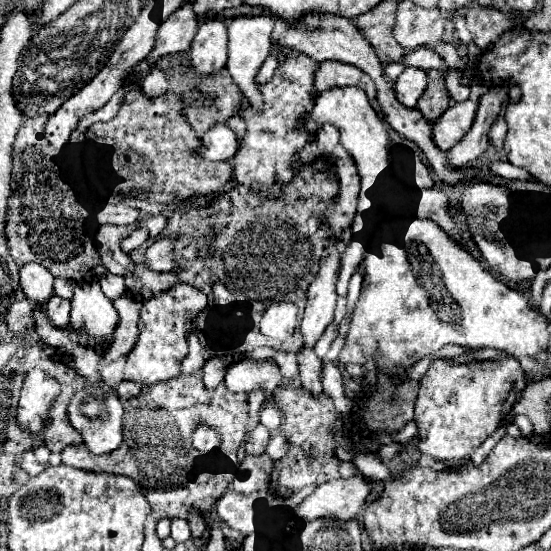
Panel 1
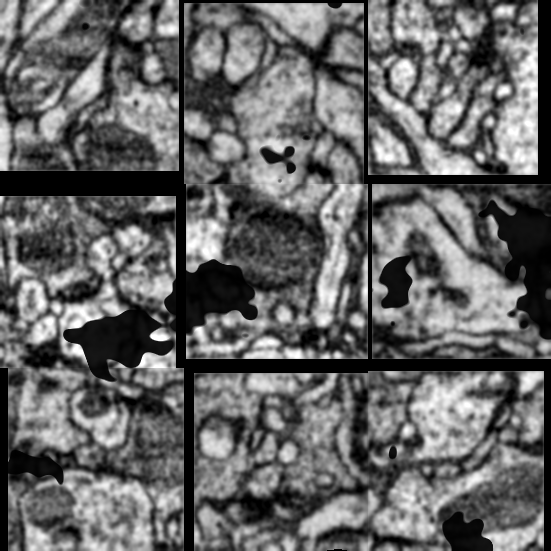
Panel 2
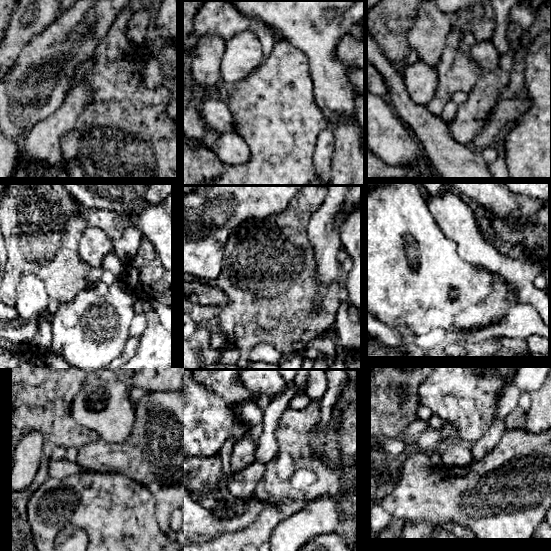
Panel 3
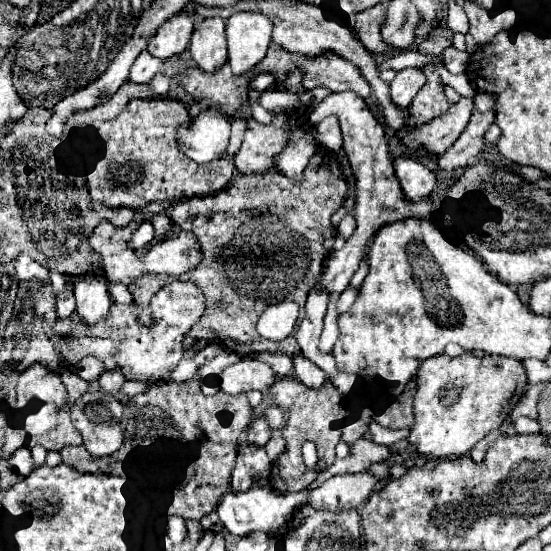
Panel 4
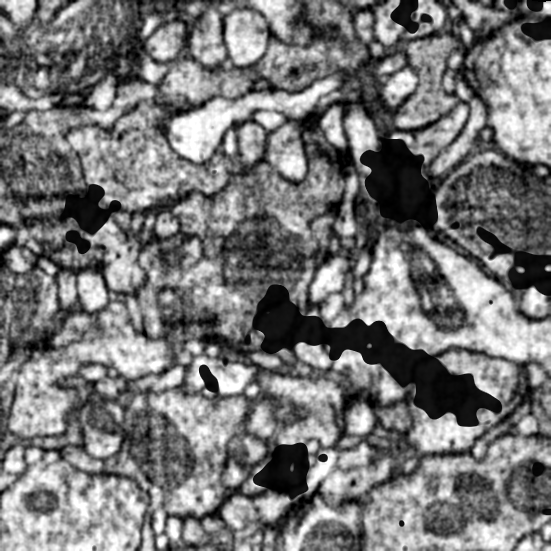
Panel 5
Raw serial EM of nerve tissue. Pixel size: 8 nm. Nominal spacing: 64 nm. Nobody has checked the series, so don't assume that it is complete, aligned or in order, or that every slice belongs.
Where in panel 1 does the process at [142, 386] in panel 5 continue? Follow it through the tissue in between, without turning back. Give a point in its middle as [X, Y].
[127, 390]

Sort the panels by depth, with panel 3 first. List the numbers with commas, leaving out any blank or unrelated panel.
3, 2, 1, 4, 5

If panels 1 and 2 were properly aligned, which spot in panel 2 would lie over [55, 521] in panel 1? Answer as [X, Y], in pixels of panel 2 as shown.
[62, 521]

